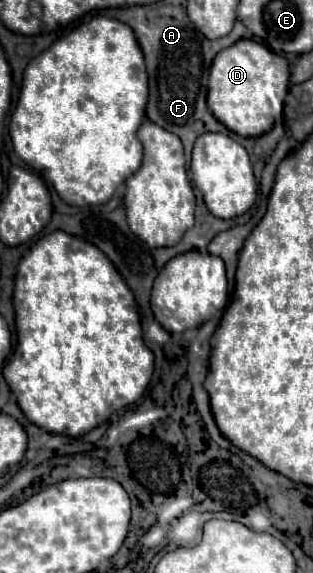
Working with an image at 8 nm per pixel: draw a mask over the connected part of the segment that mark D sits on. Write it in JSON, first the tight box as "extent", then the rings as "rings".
{"extent":[208,39,290,137],"rings":[[[240,39],[214,57],[208,77],[208,109],[232,133],[240,137],[260,137],[278,121],[282,101],[288,93],[288,81],[290,65],[282,55],[276,55],[252,39]]]}

